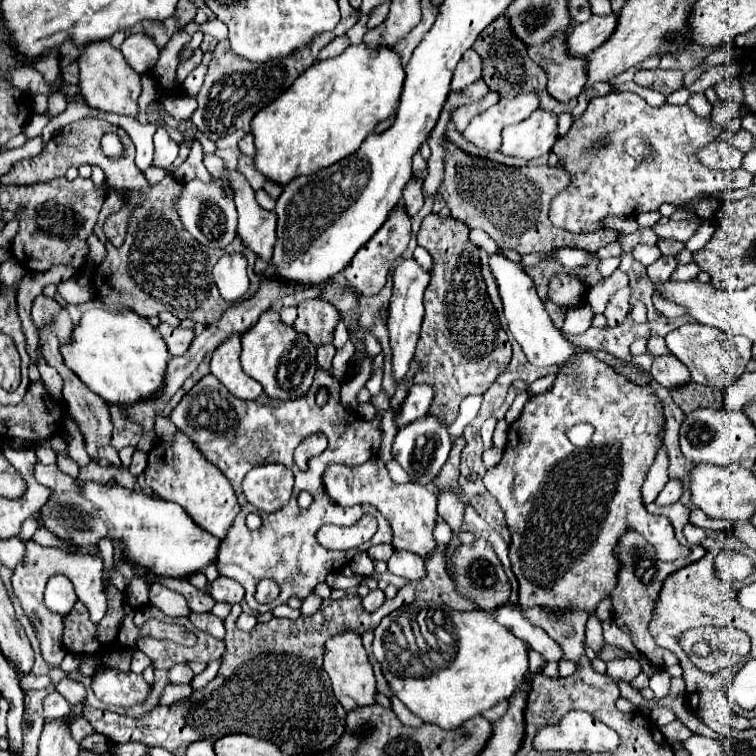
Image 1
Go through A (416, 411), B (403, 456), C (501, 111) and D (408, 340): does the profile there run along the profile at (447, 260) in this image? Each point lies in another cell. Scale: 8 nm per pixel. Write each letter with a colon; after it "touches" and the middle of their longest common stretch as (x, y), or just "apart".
A: touches (433, 393)
B: touches (439, 418)
C: apart
D: touches (423, 313)

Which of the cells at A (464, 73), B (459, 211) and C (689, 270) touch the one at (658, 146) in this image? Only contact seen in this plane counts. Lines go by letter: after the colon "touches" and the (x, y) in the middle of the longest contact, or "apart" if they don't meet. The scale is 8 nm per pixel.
A: apart
B: touches (549, 209)
C: apart

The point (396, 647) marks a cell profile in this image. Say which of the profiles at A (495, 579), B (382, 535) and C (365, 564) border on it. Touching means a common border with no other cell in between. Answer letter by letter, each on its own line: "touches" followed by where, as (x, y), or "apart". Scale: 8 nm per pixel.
A: touches (486, 609)
B: apart
C: apart

